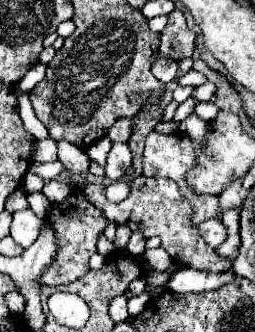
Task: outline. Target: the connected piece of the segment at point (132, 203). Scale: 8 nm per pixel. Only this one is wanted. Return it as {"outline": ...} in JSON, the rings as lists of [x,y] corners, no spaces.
{"outline":[[[134,178],[130,186],[130,194],[126,200],[120,204],[112,204],[104,198],[102,194],[102,184],[88,184],[86,186],[86,196],[90,202],[96,206],[102,206],[102,212],[106,214],[108,220],[114,220],[116,224],[128,226],[130,230],[142,230],[146,238],[158,236],[162,240],[162,248],[170,254],[174,264],[180,266],[190,266],[196,270],[206,270],[206,272],[226,272],[226,266],[230,266],[230,260],[220,260],[216,256],[216,250],[212,246],[206,246],[202,242],[198,228],[190,226],[190,204],[180,196],[178,186],[173,180],[168,178]]]}

